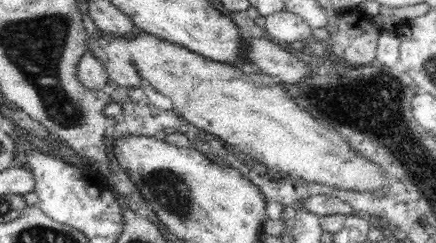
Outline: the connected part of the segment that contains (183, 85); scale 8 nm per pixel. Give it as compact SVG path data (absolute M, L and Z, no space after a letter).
M139 29L132 38L116 38L110 33L102 34L102 38L90 36L87 51L104 63L109 78L119 86L137 88L141 86L142 79L146 80L146 84L152 85L160 94L172 100L173 111L181 115L186 123L194 124L200 131L205 130L220 136L224 142L232 144L234 148L246 152L248 156L256 158L258 162L270 168L278 168L282 172L292 174L296 172L296 176L302 180L308 183L322 183L331 190L371 193L382 191L389 185L377 162L370 162L364 154L358 154L333 127L322 126L308 110L300 108L280 84L270 86L270 75L264 72L246 73L234 65L212 61Z

